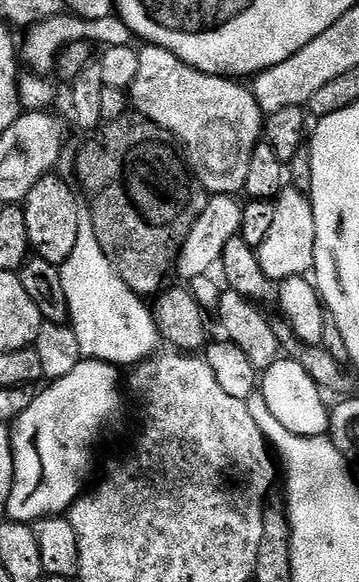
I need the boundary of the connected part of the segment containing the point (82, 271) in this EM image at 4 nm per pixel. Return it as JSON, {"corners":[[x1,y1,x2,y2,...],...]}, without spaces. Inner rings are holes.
{"corners":[[86,210,81,211,78,218,78,242,74,245,74,251,64,264,59,265,59,270,68,299,70,327,74,334,78,334,81,357,103,361,111,358,117,365,135,366,161,351,162,341,153,309,144,305,147,304,145,297,130,290,130,286,126,286,126,282,116,275,102,246,98,246,94,218],[108,280,112,280,112,309,109,312]]}

